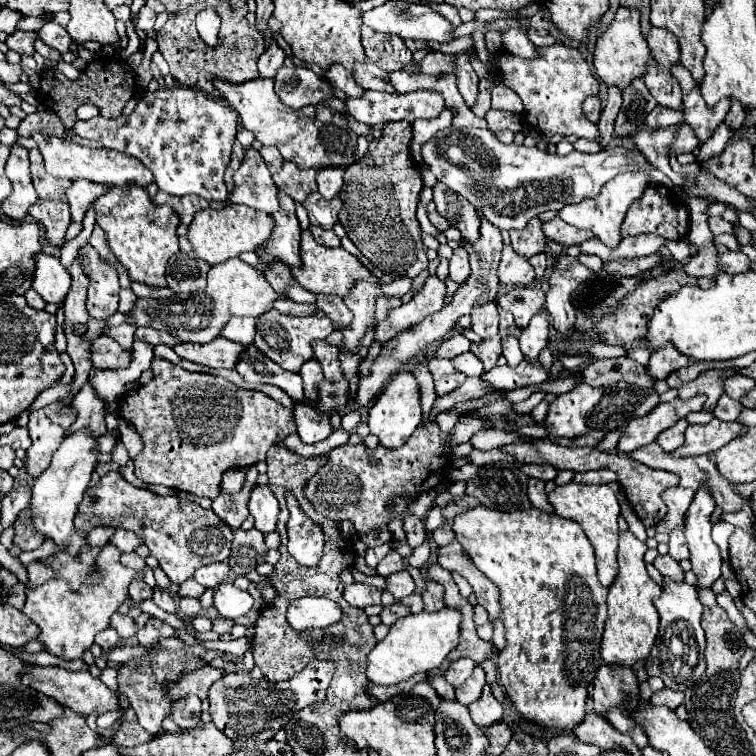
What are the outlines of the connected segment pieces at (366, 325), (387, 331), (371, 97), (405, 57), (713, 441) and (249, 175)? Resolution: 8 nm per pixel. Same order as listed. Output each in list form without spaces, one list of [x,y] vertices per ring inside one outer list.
[[[358,281],[350,289],[350,295],[344,299],[344,303],[354,313],[354,321],[352,321],[352,325],[348,329],[342,331],[344,339],[342,339],[342,343],[338,347],[340,351],[350,351],[350,353],[358,351],[360,339],[376,323],[376,319],[374,319],[374,303],[376,303],[376,299],[380,295],[382,295],[382,291],[380,291],[380,285],[376,285],[376,283]]]
[[[436,275],[428,277],[420,293],[414,295],[410,303],[392,309],[388,317],[376,325],[374,341],[386,343],[398,333],[418,325],[424,317],[440,311],[444,307],[444,295],[446,295],[446,285]]]
[[[418,89],[412,93],[404,93],[404,95],[390,95],[390,93],[382,93],[382,91],[366,91],[366,97],[360,99],[352,99],[346,97],[346,115],[354,117],[358,123],[366,123],[366,125],[384,125],[390,121],[400,121],[406,119],[408,123],[416,121],[416,119],[432,119],[436,117],[436,113],[440,113],[444,109],[444,97],[436,91],[430,89]]]
[[[362,25],[362,45],[368,61],[376,63],[384,71],[398,71],[412,63],[412,51],[396,35],[376,33]]]
[[[716,417],[706,425],[688,425],[686,441],[672,453],[672,457],[708,455],[742,433],[746,433],[744,425],[736,425],[736,421],[720,421]]]
[[[256,149],[246,151],[244,163],[234,173],[234,183],[236,187],[230,197],[232,203],[242,203],[264,213],[274,213],[280,209],[278,187]]]

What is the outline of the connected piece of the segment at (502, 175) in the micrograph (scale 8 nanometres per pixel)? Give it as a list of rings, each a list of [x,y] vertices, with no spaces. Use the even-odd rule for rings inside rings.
[[[448,127],[444,133],[436,133],[432,141],[422,145],[422,163],[434,173],[434,177],[444,183],[454,193],[462,195],[478,213],[482,213],[498,229],[524,229],[532,217],[542,211],[560,211],[564,205],[578,203],[586,197],[596,197],[604,183],[608,183],[618,173],[626,171],[646,171],[654,183],[673,189],[670,179],[654,169],[646,157],[638,151],[628,151],[622,147],[606,149],[602,153],[578,153],[572,151],[566,157],[556,153],[544,153],[536,147],[528,149],[524,145],[504,145],[488,129],[456,129]],[[456,137],[460,145],[456,147]],[[480,187],[486,195],[498,197],[498,203],[488,203],[488,199],[478,199],[474,189]],[[506,203],[506,205],[504,205]]]

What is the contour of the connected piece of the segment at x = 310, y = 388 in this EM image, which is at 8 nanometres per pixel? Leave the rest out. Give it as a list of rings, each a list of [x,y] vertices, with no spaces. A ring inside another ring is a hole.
[[[310,359],[302,365],[300,369],[300,377],[304,379],[304,395],[308,397],[308,401],[312,405],[316,405],[316,393],[318,393],[318,385],[320,381],[324,379],[322,377],[322,369],[320,369],[320,363],[316,359]]]

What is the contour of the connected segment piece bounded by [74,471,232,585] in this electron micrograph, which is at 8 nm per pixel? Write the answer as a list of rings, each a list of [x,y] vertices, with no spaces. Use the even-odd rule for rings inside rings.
[[[118,471],[106,473],[96,487],[84,491],[84,499],[78,507],[74,525],[88,535],[90,529],[98,525],[108,525],[114,529],[128,529],[142,537],[150,555],[158,559],[164,573],[172,583],[184,583],[192,579],[194,571],[202,565],[224,561],[230,555],[232,531],[220,521],[212,509],[202,509],[196,503],[182,501],[176,495],[156,495],[148,489],[134,487]]]

